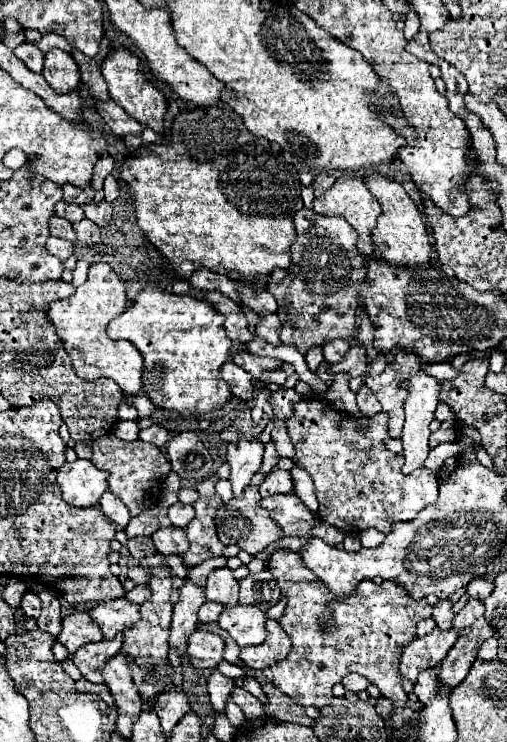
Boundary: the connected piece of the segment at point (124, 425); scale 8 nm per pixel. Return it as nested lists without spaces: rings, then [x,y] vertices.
[[[118,421],[116,425],[116,437],[124,439],[124,441],[136,441],[138,439],[138,433],[140,433],[140,425],[138,421]]]

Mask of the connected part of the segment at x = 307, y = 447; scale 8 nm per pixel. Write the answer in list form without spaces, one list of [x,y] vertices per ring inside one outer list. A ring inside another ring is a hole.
[[[320,397],[298,401],[292,409],[294,413],[286,421],[286,429],[294,449],[298,451],[294,463],[306,469],[314,481],[316,499],[320,503],[318,517],[322,521],[336,525],[344,533],[362,533],[374,527],[386,535],[390,533],[392,523],[410,521],[426,505],[436,503],[438,477],[434,473],[430,475],[428,471],[404,475],[400,471],[404,463],[402,457],[388,451],[384,445],[384,441],[390,439],[386,415],[346,415],[332,409],[332,405]],[[360,425],[364,425],[364,429]]]

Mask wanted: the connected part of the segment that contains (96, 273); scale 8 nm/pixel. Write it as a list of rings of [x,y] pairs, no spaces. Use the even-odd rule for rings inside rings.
[[[96,263],[88,271],[86,283],[82,283],[76,293],[68,299],[54,301],[48,309],[48,317],[54,323],[58,337],[64,343],[66,353],[70,355],[76,373],[86,379],[98,379],[108,377],[120,385],[120,389],[128,395],[138,395],[142,389],[142,355],[136,351],[136,347],[130,341],[112,341],[106,335],[106,325],[118,317],[128,305],[124,283],[122,279],[112,271],[110,265]]]

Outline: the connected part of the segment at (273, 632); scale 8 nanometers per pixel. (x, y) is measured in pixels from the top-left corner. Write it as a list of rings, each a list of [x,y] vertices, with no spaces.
[[[268,619],[268,637],[256,647],[244,647],[240,659],[252,669],[266,669],[276,661],[282,661],[290,653],[290,637],[282,631],[282,625],[276,619]]]

